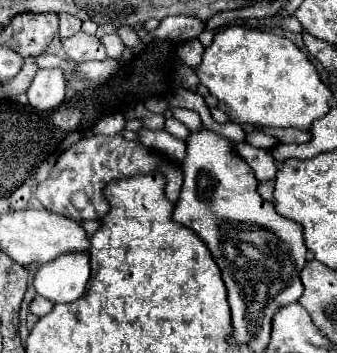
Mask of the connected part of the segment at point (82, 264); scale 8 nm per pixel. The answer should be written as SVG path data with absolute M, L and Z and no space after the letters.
M63 253L61 257L37 267L33 287L37 295L53 303L79 299L89 281L89 253Z

